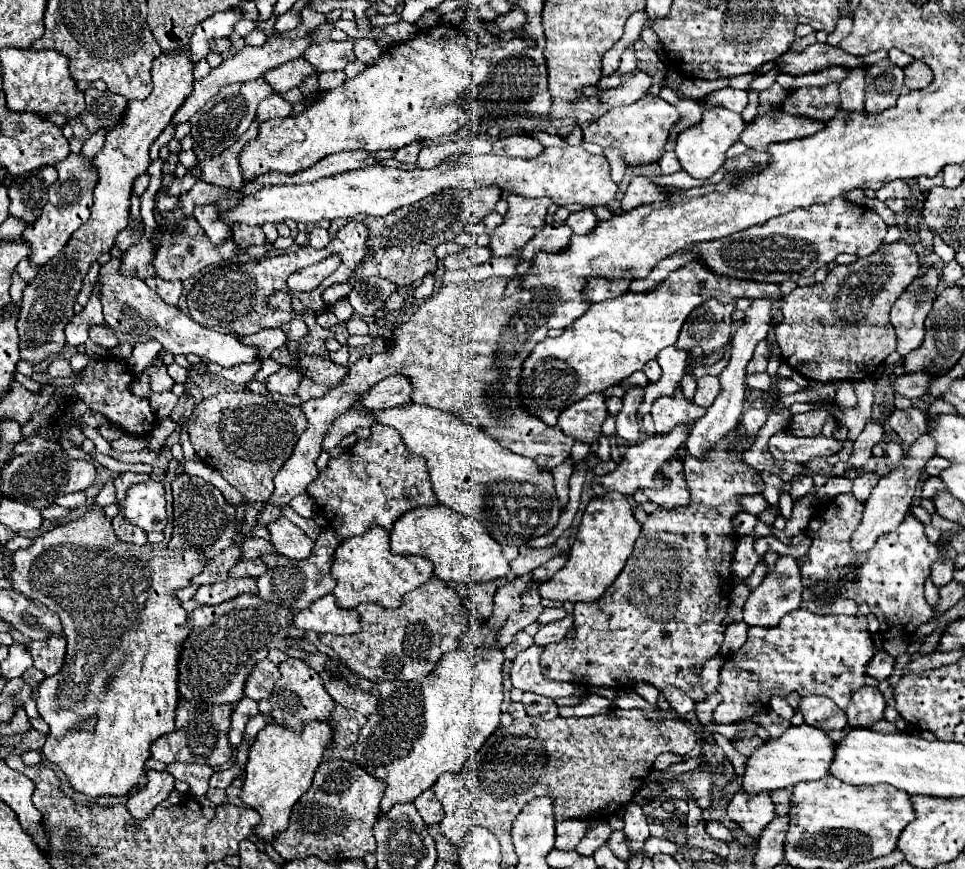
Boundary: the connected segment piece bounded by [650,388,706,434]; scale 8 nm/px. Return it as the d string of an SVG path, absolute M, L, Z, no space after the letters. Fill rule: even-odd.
M678 388L672 396L662 396L652 404L652 418L656 424L656 434L668 434L676 426L694 426L698 418L706 414L704 408L688 402L682 396L682 388Z

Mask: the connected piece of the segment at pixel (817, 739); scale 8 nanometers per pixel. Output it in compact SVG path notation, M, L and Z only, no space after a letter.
M808 724L790 726L780 738L768 738L760 748L752 752L752 756L748 756L742 774L742 792L756 796L760 792L790 788L796 782L820 780L828 774L834 746L834 740L830 740L820 728L812 728Z

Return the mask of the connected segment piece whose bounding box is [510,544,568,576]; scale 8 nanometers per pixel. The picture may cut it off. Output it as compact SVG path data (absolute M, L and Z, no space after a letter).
M522 544L518 558L512 560L512 564L510 564L512 574L518 574L518 576L528 574L528 572L532 572L540 564L552 560L558 554L568 554L568 548L566 550L556 550L556 548L530 548L530 546Z

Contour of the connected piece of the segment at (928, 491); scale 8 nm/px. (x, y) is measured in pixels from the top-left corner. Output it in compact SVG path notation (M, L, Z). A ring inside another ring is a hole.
M928 478L924 482L924 488L922 488L922 498L928 498L928 500L934 500L940 492L944 492L946 486L940 478Z

